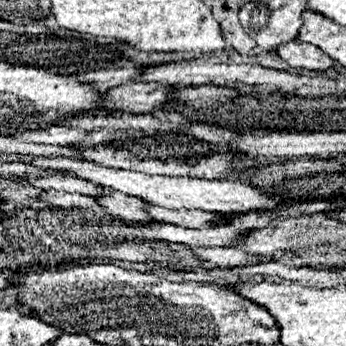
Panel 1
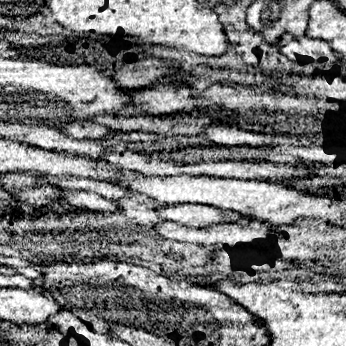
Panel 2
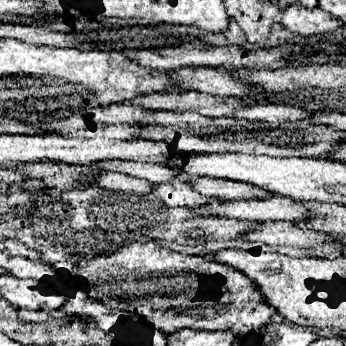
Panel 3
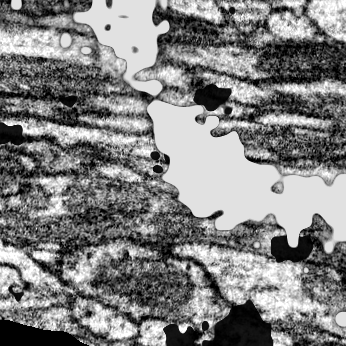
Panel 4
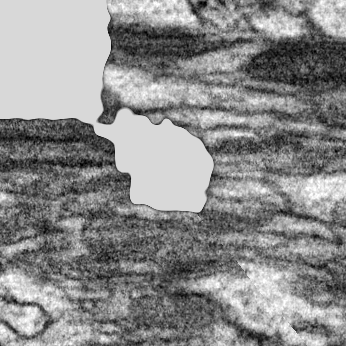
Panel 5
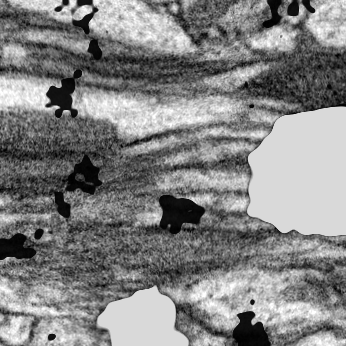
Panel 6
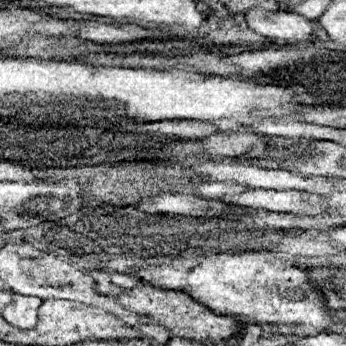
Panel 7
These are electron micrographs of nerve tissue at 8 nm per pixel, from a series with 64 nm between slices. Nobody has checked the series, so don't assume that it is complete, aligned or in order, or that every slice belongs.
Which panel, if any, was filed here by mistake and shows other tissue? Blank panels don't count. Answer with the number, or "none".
none

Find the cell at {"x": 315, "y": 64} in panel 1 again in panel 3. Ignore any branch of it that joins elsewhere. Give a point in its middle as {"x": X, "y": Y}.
{"x": 303, "y": 21}

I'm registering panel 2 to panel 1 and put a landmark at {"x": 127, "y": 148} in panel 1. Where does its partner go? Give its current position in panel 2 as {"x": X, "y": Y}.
{"x": 130, "y": 150}

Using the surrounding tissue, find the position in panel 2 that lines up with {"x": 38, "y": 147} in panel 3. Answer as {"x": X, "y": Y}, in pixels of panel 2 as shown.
{"x": 27, "y": 155}

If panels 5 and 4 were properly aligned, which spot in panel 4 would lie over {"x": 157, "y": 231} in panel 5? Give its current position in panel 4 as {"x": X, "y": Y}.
{"x": 144, "y": 194}

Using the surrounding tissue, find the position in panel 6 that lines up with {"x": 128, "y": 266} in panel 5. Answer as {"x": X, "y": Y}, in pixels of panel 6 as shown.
{"x": 122, "y": 273}

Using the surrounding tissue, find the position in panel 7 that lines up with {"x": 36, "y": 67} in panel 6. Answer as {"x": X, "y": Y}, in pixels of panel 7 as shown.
{"x": 51, "y": 54}

